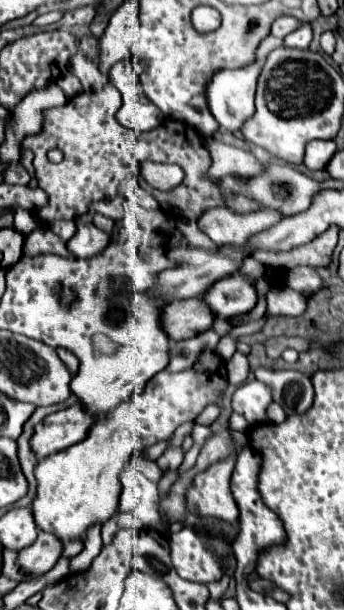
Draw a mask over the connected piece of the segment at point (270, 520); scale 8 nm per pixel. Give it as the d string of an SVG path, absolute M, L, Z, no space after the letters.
M240 451L238 453L238 461L232 473L232 495L236 499L236 505L240 509L240 533L232 543L232 551L236 557L236 571L234 577L236 579L246 579L246 575L254 569L258 553L268 547L268 545L280 545L286 541L286 533L282 527L282 521L278 519L278 515L274 511L270 511L266 507L266 503L262 501L260 493L258 493L258 471L262 469L262 457L254 451Z

